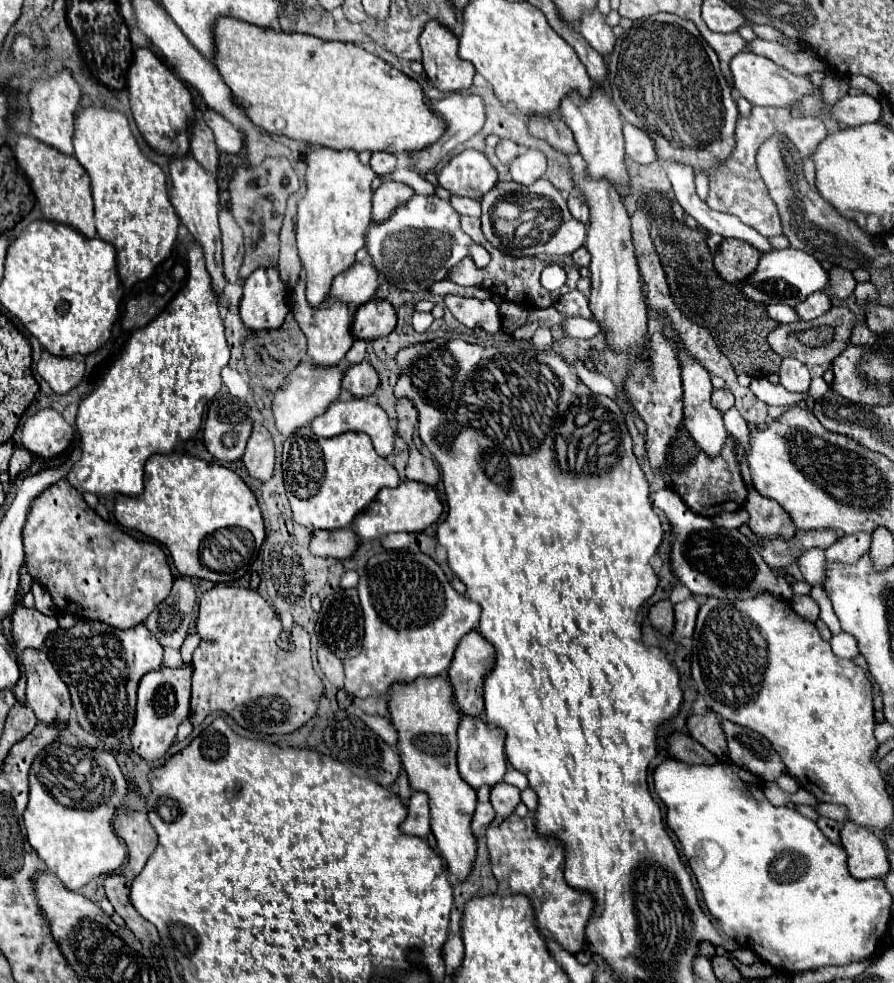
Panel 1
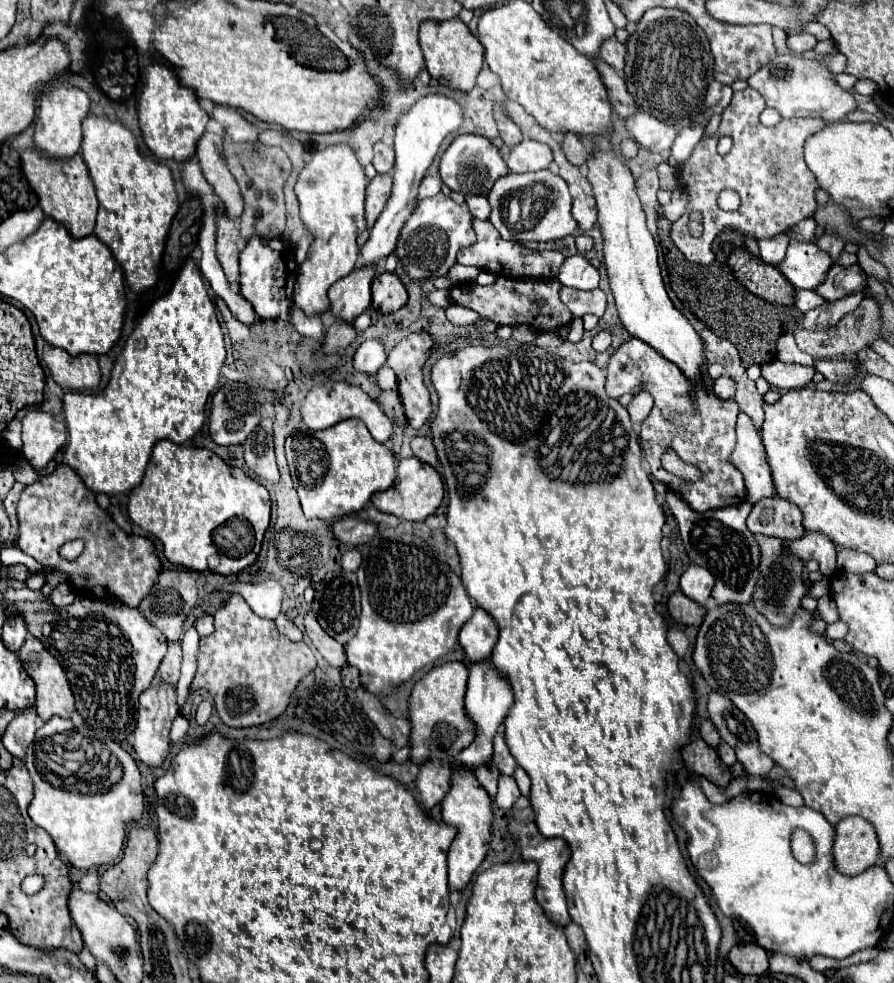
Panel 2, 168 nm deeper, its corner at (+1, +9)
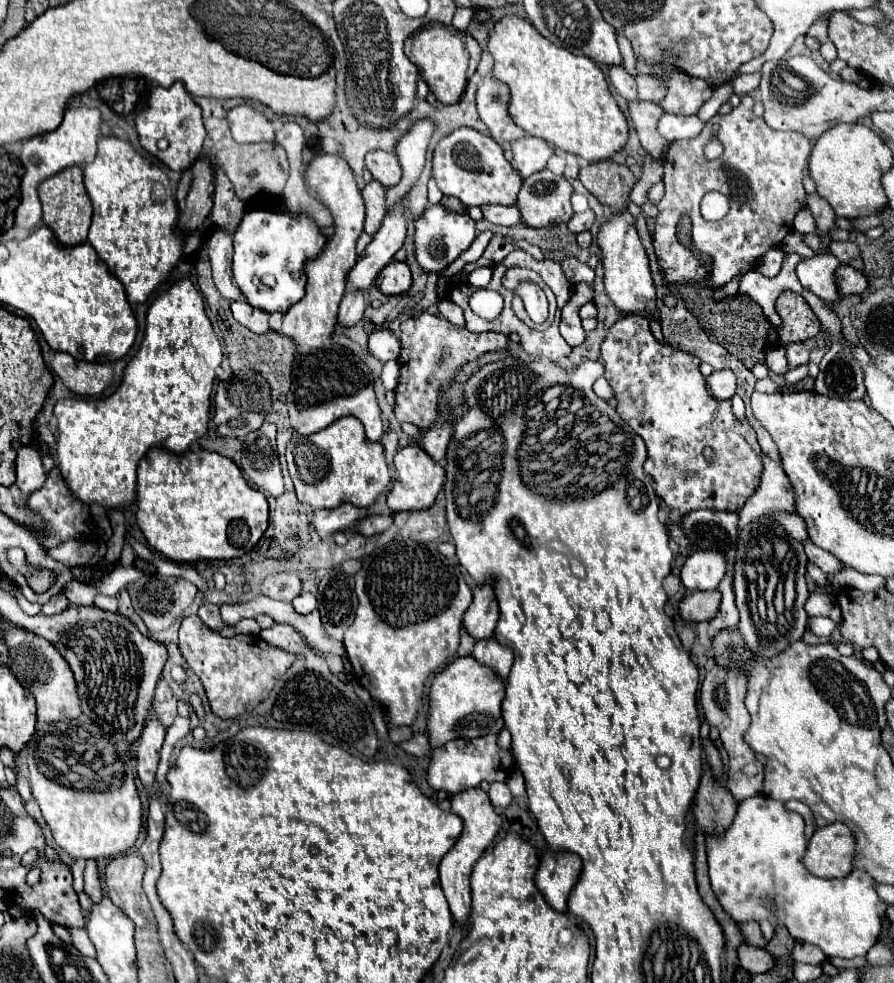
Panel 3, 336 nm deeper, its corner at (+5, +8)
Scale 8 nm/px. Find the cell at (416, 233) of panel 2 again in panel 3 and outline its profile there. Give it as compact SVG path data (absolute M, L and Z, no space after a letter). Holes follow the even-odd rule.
M441 204L427 208L421 218L415 220L415 254L421 268L427 272L445 270L461 252L465 252L477 236L475 222L469 214L449 214Z

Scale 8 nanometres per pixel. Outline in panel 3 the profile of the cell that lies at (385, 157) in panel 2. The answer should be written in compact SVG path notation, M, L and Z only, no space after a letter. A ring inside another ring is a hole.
M371 150L365 156L367 168L373 174L377 182L381 182L385 188L391 188L399 184L401 180L401 164L393 152L383 152L383 150Z

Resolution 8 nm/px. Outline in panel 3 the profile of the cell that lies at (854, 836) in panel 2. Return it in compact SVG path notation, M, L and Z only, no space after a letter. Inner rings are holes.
M829 824L817 828L809 838L805 866L821 878L845 878L853 870L855 838L845 824Z

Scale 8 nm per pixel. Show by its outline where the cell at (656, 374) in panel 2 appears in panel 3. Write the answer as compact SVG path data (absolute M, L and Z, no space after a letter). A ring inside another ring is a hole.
M625 314L609 328L601 344L601 358L605 362L605 378L617 398L615 410L645 440L649 452L645 472L657 482L657 494L665 504L679 510L681 516L699 508L713 512L739 512L759 486L763 452L757 438L753 438L755 430L747 422L735 420L731 402L711 398L706 379L699 372L699 360L659 342L649 330L649 320L639 314ZM705 448L713 448L715 458L707 460L703 456Z

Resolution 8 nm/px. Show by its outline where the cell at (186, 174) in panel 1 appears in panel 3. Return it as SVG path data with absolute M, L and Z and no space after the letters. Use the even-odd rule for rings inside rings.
M237 300L237 302L231 302L231 310L233 310L233 316L239 324L243 324L245 328L249 328L251 332L255 334L265 334L269 332L269 314L259 310L259 308L253 308L249 306L247 302L243 300Z

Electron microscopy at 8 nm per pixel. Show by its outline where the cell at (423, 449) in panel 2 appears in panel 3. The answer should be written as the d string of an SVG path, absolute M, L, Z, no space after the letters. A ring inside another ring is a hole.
M443 424L443 426L435 426L435 428L429 428L427 432L423 432L421 436L421 446L423 450L437 462L441 462L443 458L443 464L445 464L445 454L447 454L447 444L453 436L453 426L449 424Z

